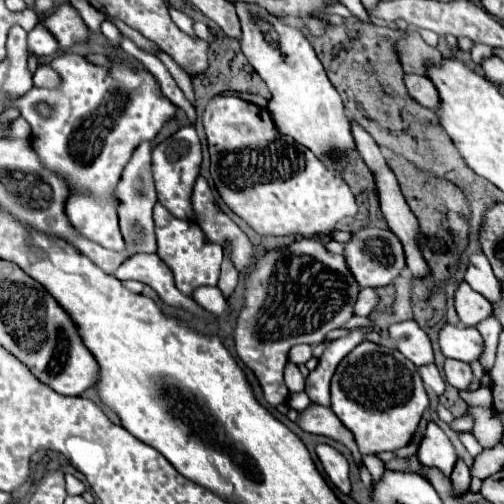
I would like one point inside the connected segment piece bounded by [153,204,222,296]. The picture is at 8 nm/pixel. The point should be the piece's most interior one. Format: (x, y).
(181, 245)

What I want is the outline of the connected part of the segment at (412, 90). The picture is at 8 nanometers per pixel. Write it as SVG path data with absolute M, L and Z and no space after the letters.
M406 74L404 76L404 84L408 94L424 108L436 110L436 106L440 104L440 98L436 94L436 88L432 88L432 82L428 82L426 76L418 76L418 74Z

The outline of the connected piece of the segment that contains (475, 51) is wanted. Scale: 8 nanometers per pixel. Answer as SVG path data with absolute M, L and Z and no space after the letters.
M474 44L472 46L472 60L476 64L482 64L482 60L488 58L488 56L492 56L492 48L490 46L484 46L484 44Z

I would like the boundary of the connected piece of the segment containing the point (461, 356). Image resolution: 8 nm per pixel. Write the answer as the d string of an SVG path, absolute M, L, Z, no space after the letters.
M444 324L438 332L438 344L446 358L462 360L462 362L474 362L482 356L484 342L476 328L466 326L452 326Z

